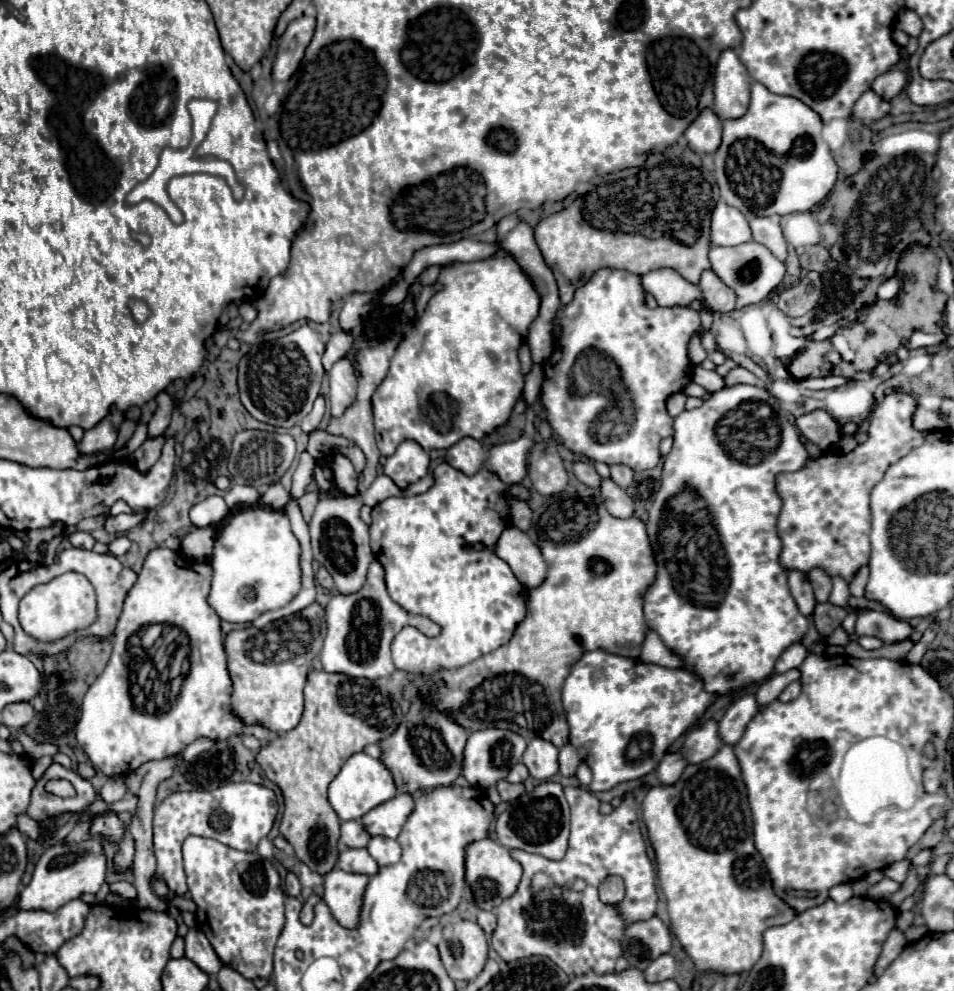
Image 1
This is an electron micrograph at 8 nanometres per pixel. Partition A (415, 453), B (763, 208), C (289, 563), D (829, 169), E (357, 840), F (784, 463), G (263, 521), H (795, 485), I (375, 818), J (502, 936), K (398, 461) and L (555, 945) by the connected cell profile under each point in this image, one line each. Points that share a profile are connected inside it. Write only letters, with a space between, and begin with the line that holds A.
A K
B D
C G
E
F
H
I
J L

